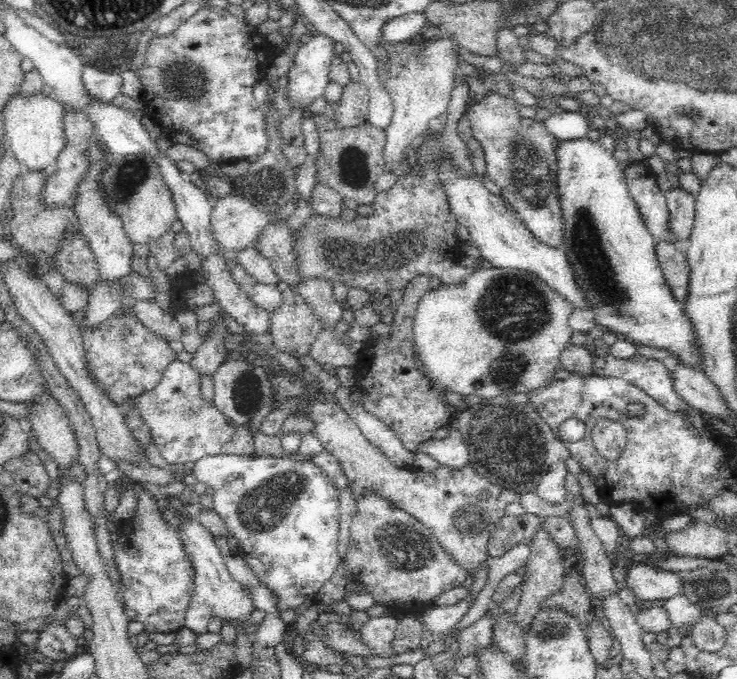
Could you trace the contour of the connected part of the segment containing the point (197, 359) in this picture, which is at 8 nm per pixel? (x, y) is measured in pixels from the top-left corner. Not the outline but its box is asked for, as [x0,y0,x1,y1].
[190,306,231,377]

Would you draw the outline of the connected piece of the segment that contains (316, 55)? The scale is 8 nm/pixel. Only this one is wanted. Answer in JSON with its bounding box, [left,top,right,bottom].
[287,32,339,109]

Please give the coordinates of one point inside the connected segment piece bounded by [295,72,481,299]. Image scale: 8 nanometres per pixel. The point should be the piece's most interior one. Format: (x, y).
(411, 233)

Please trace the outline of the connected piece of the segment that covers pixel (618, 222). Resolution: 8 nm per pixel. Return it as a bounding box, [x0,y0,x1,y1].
[557,138,709,375]

